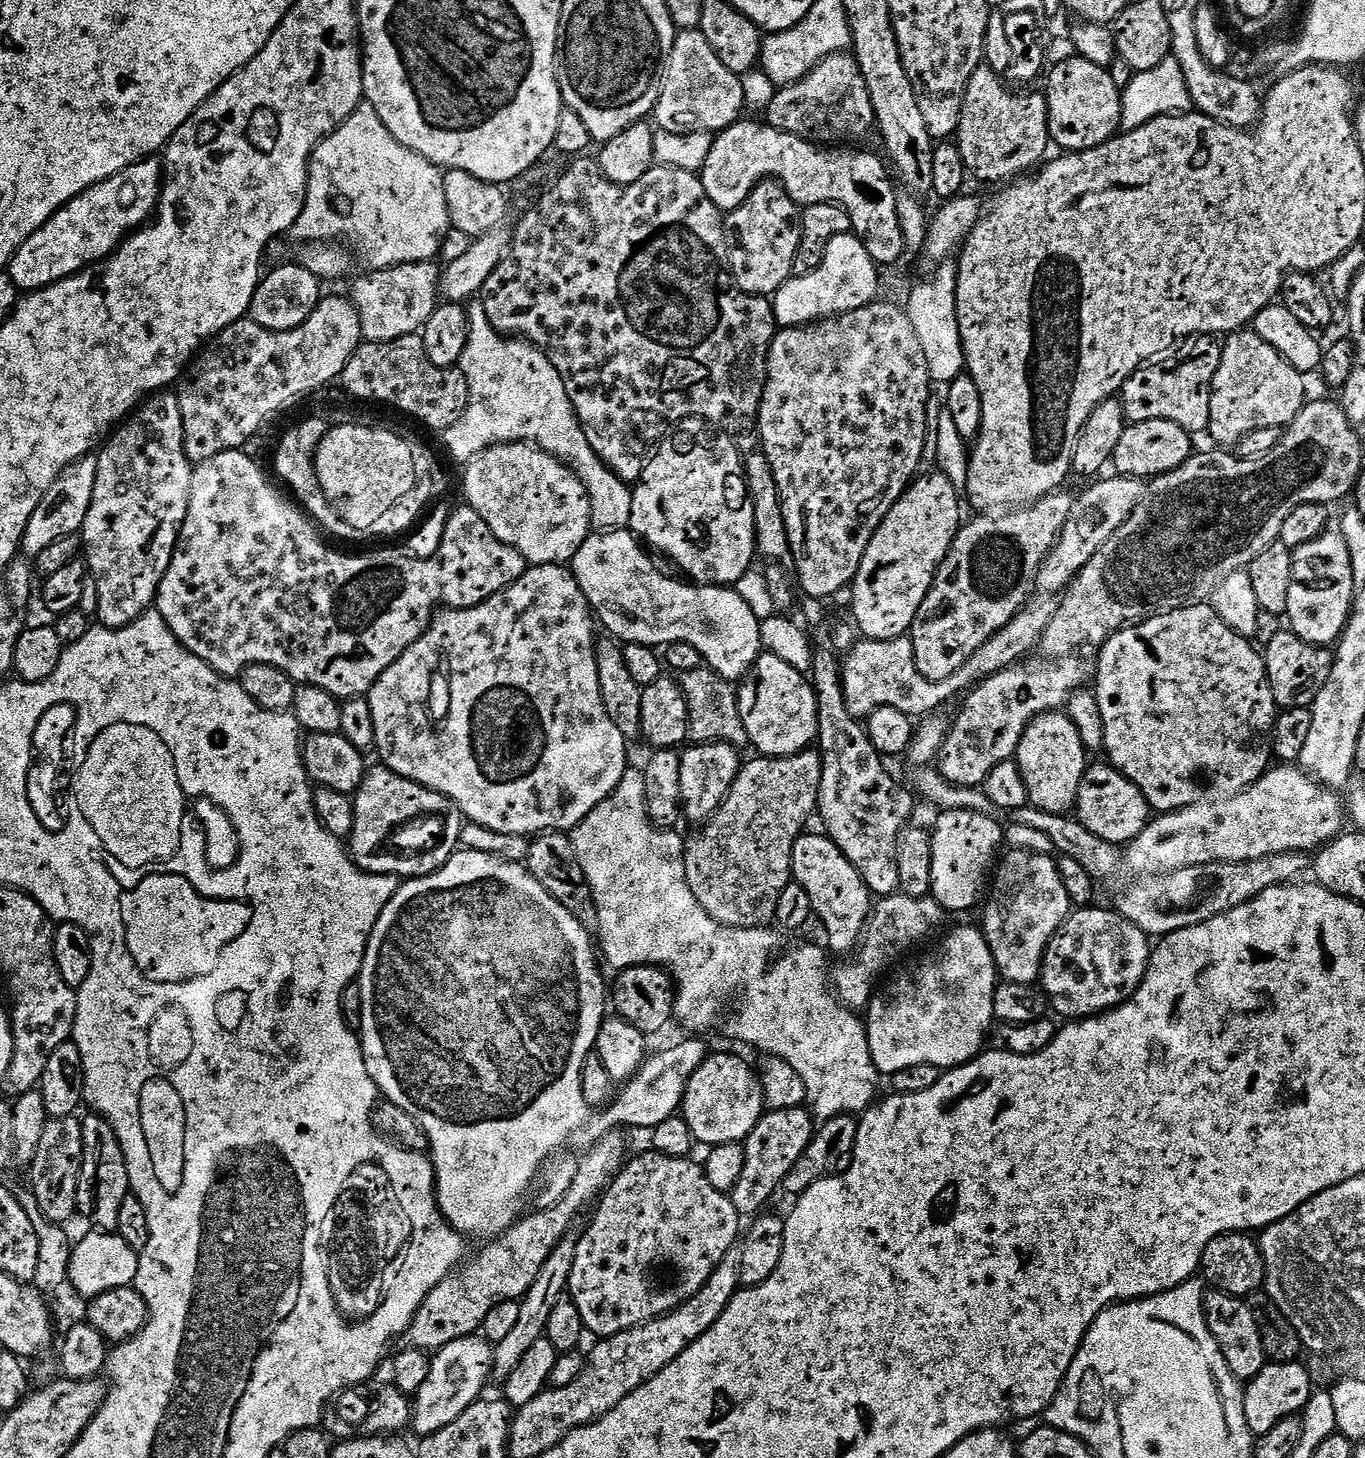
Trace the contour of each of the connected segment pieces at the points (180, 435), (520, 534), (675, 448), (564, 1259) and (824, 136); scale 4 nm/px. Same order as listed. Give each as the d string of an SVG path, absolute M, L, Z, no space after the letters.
M164 390L159 394L153 394L143 401L107 437L106 443L98 452L98 482L94 482L94 498L90 502L90 510L86 514L86 522L82 529L82 556L88 566L91 583L96 584L96 616L101 625L106 628L121 628L130 622L134 622L149 611L156 603L156 591L160 589L162 578L172 561L172 555L176 549L176 543L180 537L180 527L184 524L188 499L190 498L190 482L192 481L192 469L194 467L188 455L184 453L184 423L182 422L182 410L180 409L180 397L171 391Z
M499 444L478 454L463 469L467 507L474 509L503 544L518 550L529 565L567 565L590 534L592 498L575 472L557 456L530 444Z
M682 420L671 435L659 441L644 465L638 483L632 488L631 531L649 549L657 548L672 556L689 581L700 586L735 586L753 567L752 555L758 551L755 510L752 506L744 508L744 499L747 501L750 496L745 476L741 451L735 439L706 420Z
M570 1230L564 1235L562 1242L558 1242L558 1246L554 1246L550 1258L546 1258L546 1266L542 1266L534 1286L530 1286L524 1299L519 1301L518 1323L514 1325L514 1330L510 1330L509 1336L502 1338L502 1342L495 1345L494 1348L494 1376L495 1379L498 1378L497 1381L507 1380L509 1374L514 1370L514 1366L518 1366L518 1362L522 1362L526 1350L530 1350L530 1346L534 1346L534 1342L538 1342L544 1336L544 1327L550 1318L550 1310L554 1310L554 1306L565 1295L568 1287L570 1270L580 1238L581 1233L576 1230Z
M847 51L835 52L827 56L823 62L816 64L798 82L785 84L774 94L774 102L770 102L766 113L767 123L782 130L786 134L794 134L798 138L821 146L852 146L868 131L873 131L876 123L874 106L870 102L870 94L866 86L866 78L862 78L862 70L858 66L855 55Z

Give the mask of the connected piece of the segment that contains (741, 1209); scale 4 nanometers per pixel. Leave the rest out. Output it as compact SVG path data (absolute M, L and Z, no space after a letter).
M807 1107L777 1108L765 1111L754 1126L748 1139L743 1141L744 1169L742 1178L738 1178L730 1195L741 1217L752 1218L761 1211L760 1208L783 1185L786 1174L790 1174L790 1166L798 1162L802 1150L814 1135L814 1120Z

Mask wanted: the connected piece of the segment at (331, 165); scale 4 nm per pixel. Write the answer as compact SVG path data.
M362 102L356 107L355 112L350 113L348 117L313 150L312 158L308 162L308 185L306 186L306 194L304 195L304 205L298 214L296 222L297 224L290 229L290 232L291 235L296 235L298 238L297 241L300 242L311 242L313 240L349 242L348 240L352 240L353 245L351 244L351 247L354 249L355 259L359 261L359 263L361 260L361 262L365 264L363 267L368 270L393 268L399 264L417 264L423 260L432 262L440 256L440 247L450 231L450 214L446 210L444 178L441 169L437 168L435 164L431 164L426 158L422 158L414 150L402 146L402 142L398 142L398 138L394 138L394 134L390 134L390 130L386 130L382 118L378 118L378 114L372 104Z

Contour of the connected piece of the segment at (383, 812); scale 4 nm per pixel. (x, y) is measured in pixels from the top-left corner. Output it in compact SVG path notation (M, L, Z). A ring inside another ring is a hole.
M383 766L369 767L364 773L364 781L354 793L354 830L350 837L350 855L362 871L372 872L375 876L394 876L394 870L402 870L402 878L436 872L451 858L451 847L442 850L398 850L394 842L379 841L388 836L388 828L392 828L392 824L400 824L400 820L408 820L408 816L416 816L416 812L450 812L453 808L452 801L434 790L423 788L421 784L402 778ZM372 851L380 852L380 860L396 860L396 864L378 862L376 866L370 866L368 858ZM398 864L412 864L412 868L398 868Z

